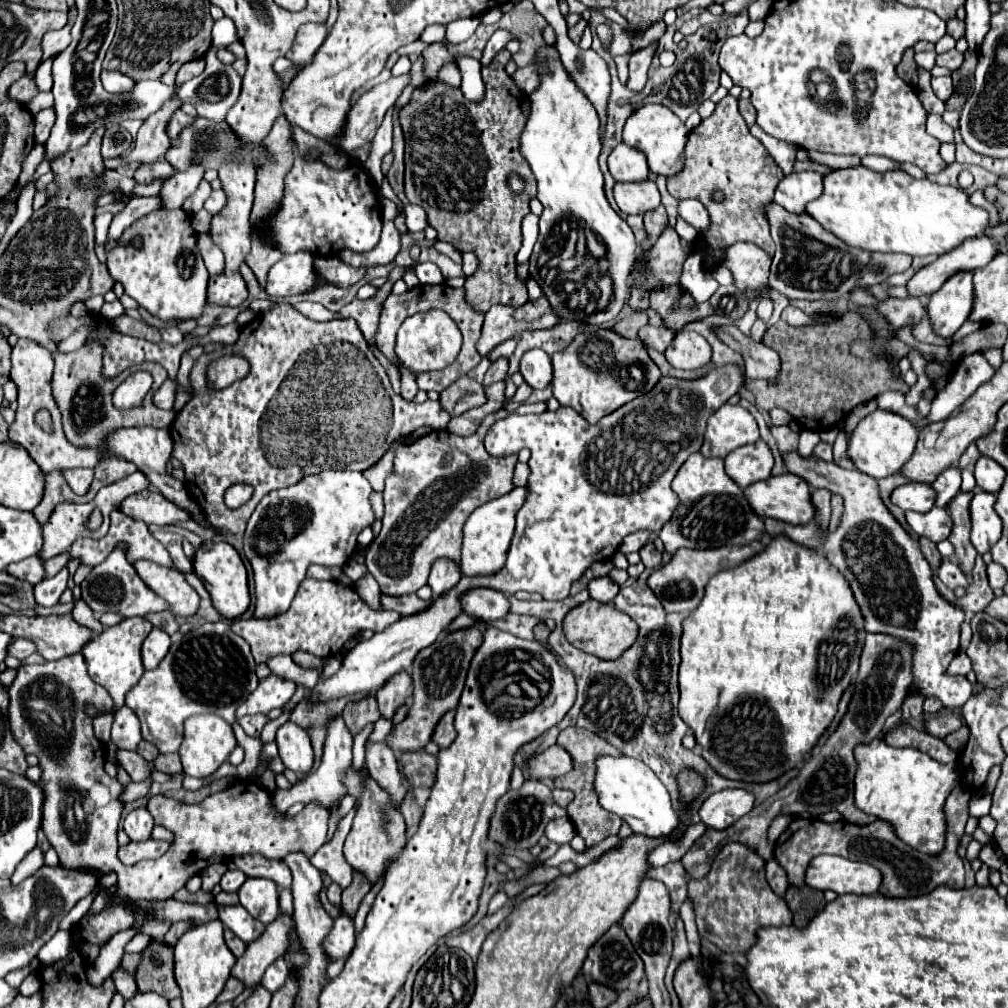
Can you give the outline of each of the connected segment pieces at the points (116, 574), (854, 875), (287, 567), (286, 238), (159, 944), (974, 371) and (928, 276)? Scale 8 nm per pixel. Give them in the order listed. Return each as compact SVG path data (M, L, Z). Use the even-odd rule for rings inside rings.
M114 549L104 563L96 565L90 571L90 575L84 579L80 589L82 589L82 599L96 615L114 611L114 613L120 613L122 617L136 617L136 615L144 617L152 611L168 609L166 603L160 597L156 597L156 593L150 587L144 585L144 581L138 577L138 573L134 571L134 567L128 563L126 555L120 549Z
M818 855L808 865L806 883L820 891L832 889L838 895L874 895L882 885L882 873L870 863L856 863L834 855Z
M330 469L330 471L316 473L316 475L306 475L304 479L300 479L300 481L298 481L296 485L292 485L292 487L286 487L286 489L276 489L276 491L272 491L272 493L268 493L268 495L266 495L266 497L258 503L256 511L252 513L252 517L250 517L250 521L248 521L246 533L244 533L244 553L246 553L246 557L248 557L250 565L252 565L252 571L254 571L254 583L256 583L254 618L264 619L274 617L276 616L276 613L286 611L286 609L290 607L290 603L292 603L292 599L294 599L294 595L296 595L296 591L298 591L298 587L300 587L302 579L306 577L306 569L308 569L308 565L312 565L312 563L330 565L330 567L344 567L344 565L346 565L346 561L350 559L350 555L352 555L352 553L354 553L354 549L356 549L356 535L358 535L364 527L372 525L372 521L374 521L374 513L372 513L372 507L370 507L370 501L368 501L370 493L372 493L372 487L370 487L370 483L364 479L364 475L362 475L360 471L332 471L332 469ZM352 533L354 533L354 547L350 547L350 545L348 545L348 543L350 543Z
M298 155L294 167L284 179L284 195L280 203L260 227L252 227L250 237L256 237L258 241L280 249L284 255L294 255L300 251L308 251L312 255L332 255L344 249L350 249L354 253L368 253L380 241L382 229L380 205L374 203L376 193L378 185L358 163L348 163L344 169L332 169L322 161L306 161Z
M152 939L148 943L148 947L142 951L142 961L140 961L134 977L136 977L140 991L156 991L162 997L166 997L168 1001L174 997L180 997L180 987L174 979L174 947L160 939Z
M976 351L964 359L960 359L954 365L954 371L950 375L950 381L946 385L944 391L940 391L934 401L932 401L932 409L928 413L928 417L924 419L924 423L918 423L916 427L924 427L928 423L934 421L942 421L948 419L954 411L958 411L968 397L982 385L986 383L990 377L994 375L992 365L986 361L982 351Z
M980 235L966 239L956 251L940 255L934 263L922 267L908 283L908 291L912 297L932 295L938 291L952 275L960 271L976 271L986 267L1000 253L996 239Z

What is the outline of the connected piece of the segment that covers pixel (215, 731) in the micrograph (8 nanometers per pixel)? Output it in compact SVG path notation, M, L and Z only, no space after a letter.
M196 715L184 723L184 743L180 747L180 759L186 775L208 777L212 775L224 761L228 761L230 753L236 749L236 737L232 725L228 725L218 715Z

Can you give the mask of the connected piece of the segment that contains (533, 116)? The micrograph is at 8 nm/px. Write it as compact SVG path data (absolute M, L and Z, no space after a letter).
M544 45L536 53L538 65L538 77L540 85L530 95L530 115L526 121L526 127L520 135L520 153L528 161L530 169L536 175L538 181L538 201L544 205L544 211L540 215L540 235L538 243L534 245L532 257L530 257L530 275L540 283L544 295L548 297L554 311L564 317L564 303L558 295L558 291L552 285L546 285L538 273L538 253L542 249L542 239L546 239L556 223L560 223L564 217L578 219L584 223L586 229L600 235L606 253L608 253L608 265L610 265L610 277L614 287L614 297L606 307L608 317L600 321L614 319L622 305L626 303L626 297L630 293L628 285L628 273L636 255L636 239L632 229L624 219L618 217L618 213L610 207L606 195L604 195L604 177L598 165L600 155L600 121L594 105L588 101L584 91L576 85L572 75L566 71L560 53L552 45Z

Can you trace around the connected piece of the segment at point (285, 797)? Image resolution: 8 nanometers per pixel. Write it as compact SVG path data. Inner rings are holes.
M336 715L332 719L328 719L326 723L326 741L324 741L324 757L322 757L322 763L316 771L308 773L304 779L300 779L292 789L276 789L274 795L272 795L272 801L274 801L274 807L278 811L286 811L290 805L294 803L310 803L310 801L318 801L320 805L328 807L332 805L334 801L342 799L346 795L344 791L344 785L342 785L342 775L344 771L348 769L348 765L352 763L352 743L354 743L354 737L352 737L352 731L348 729L348 725L344 723L342 715Z

